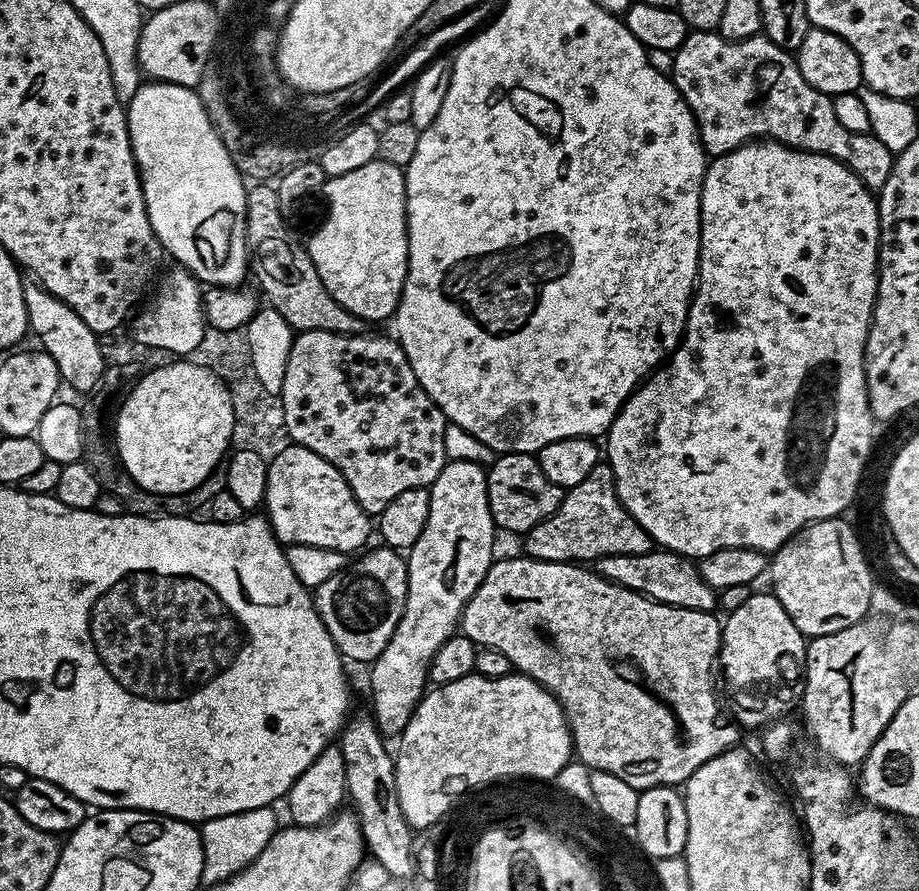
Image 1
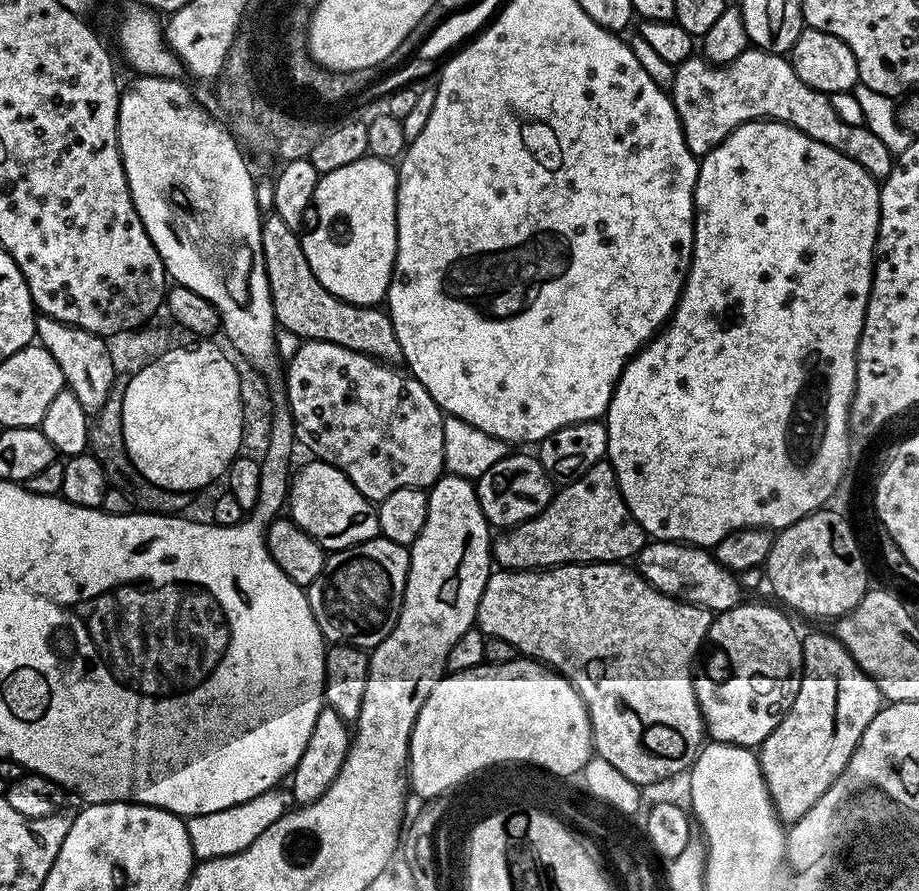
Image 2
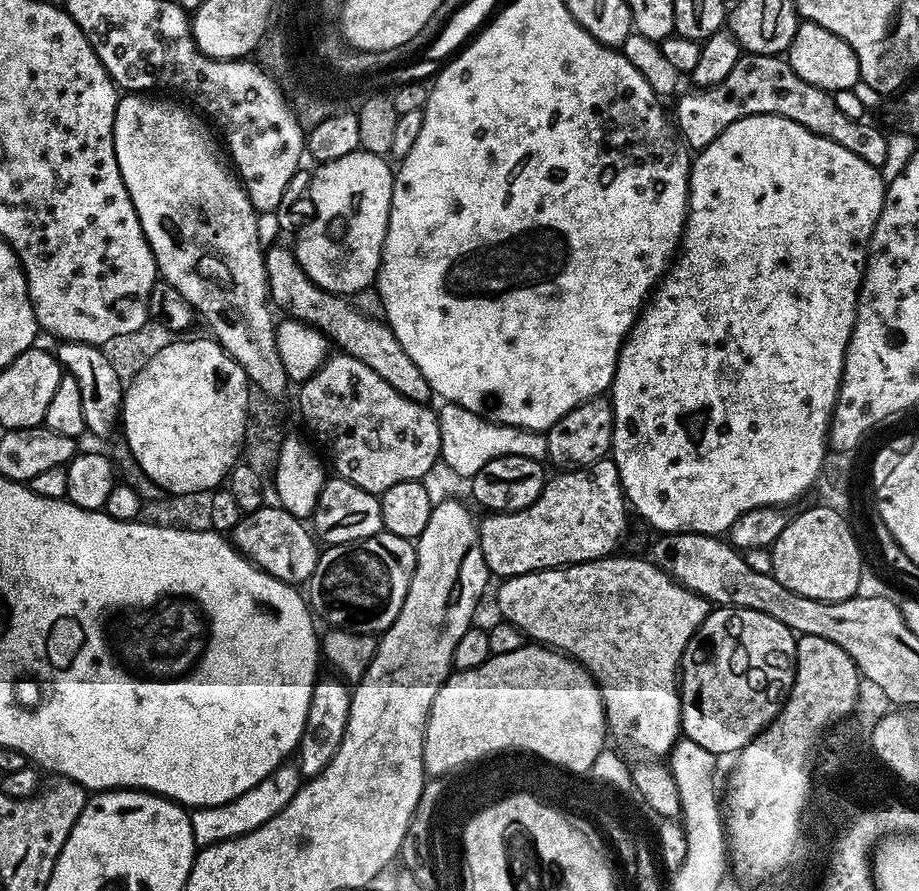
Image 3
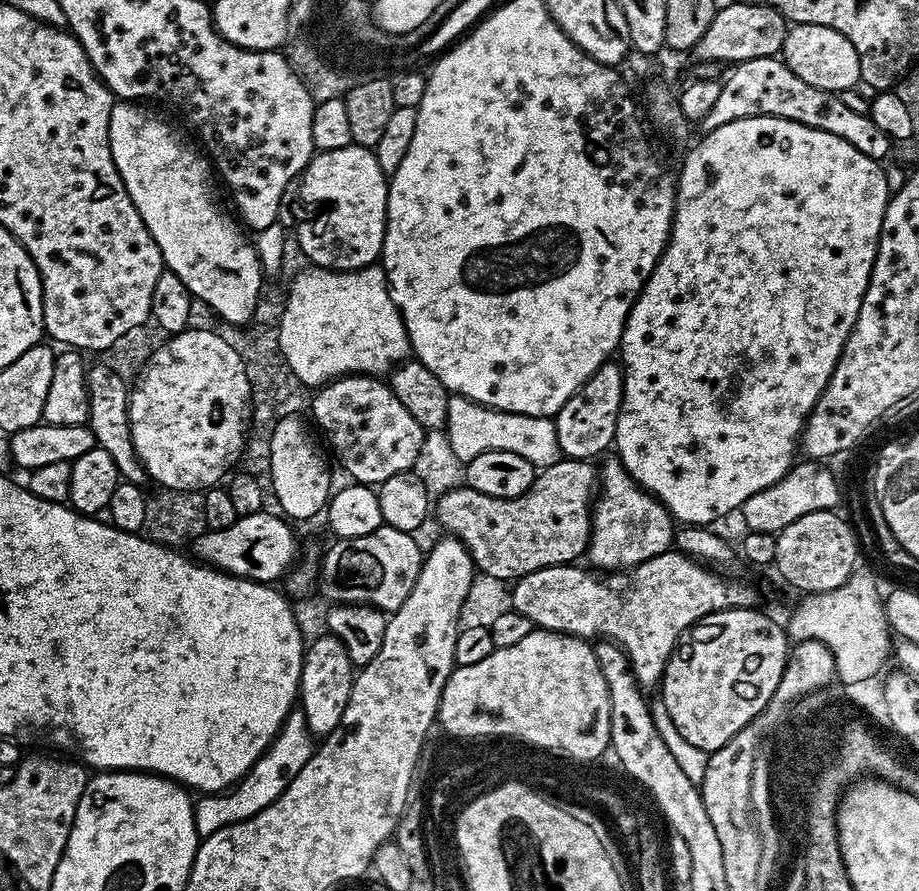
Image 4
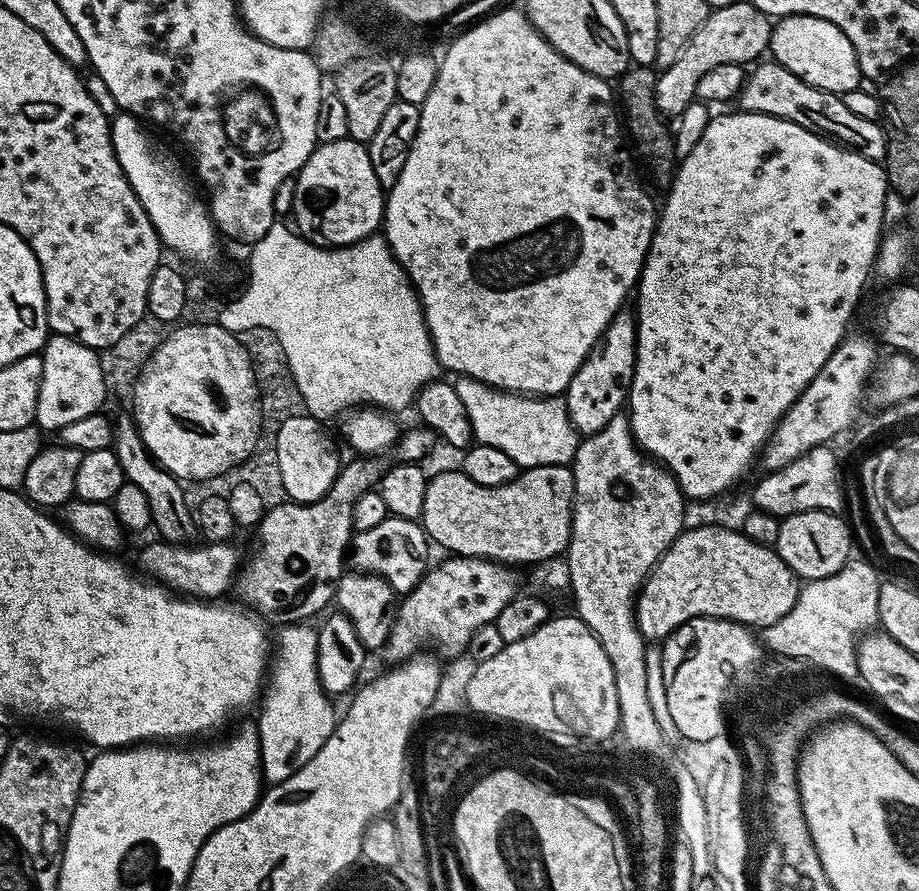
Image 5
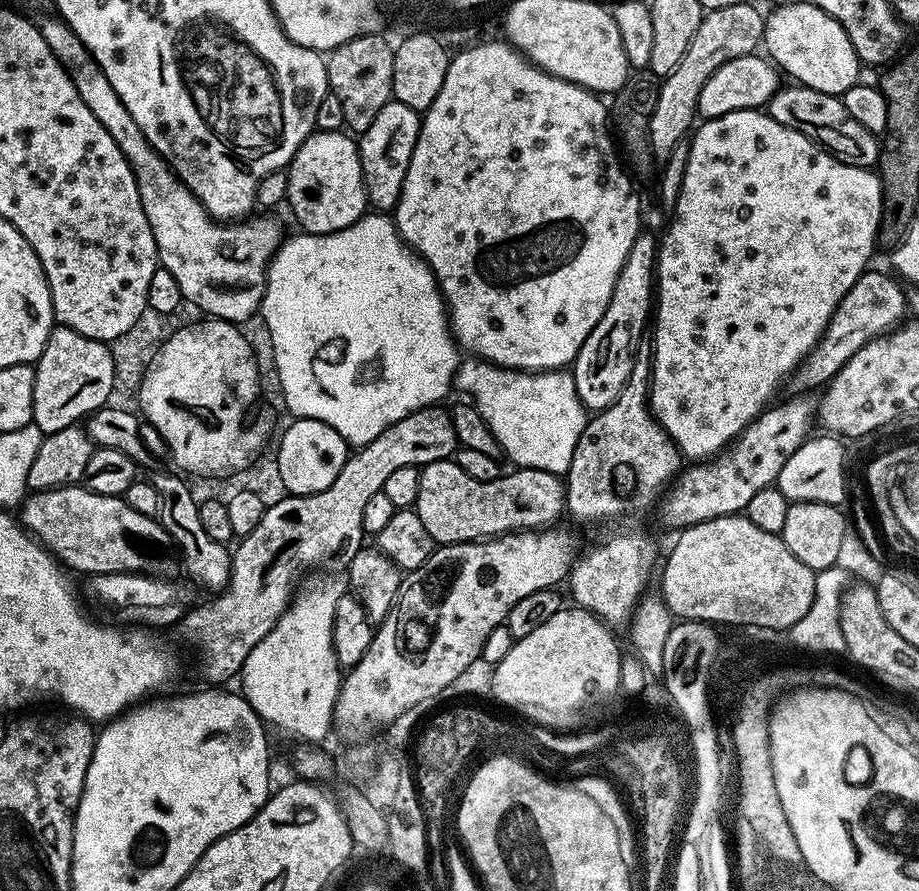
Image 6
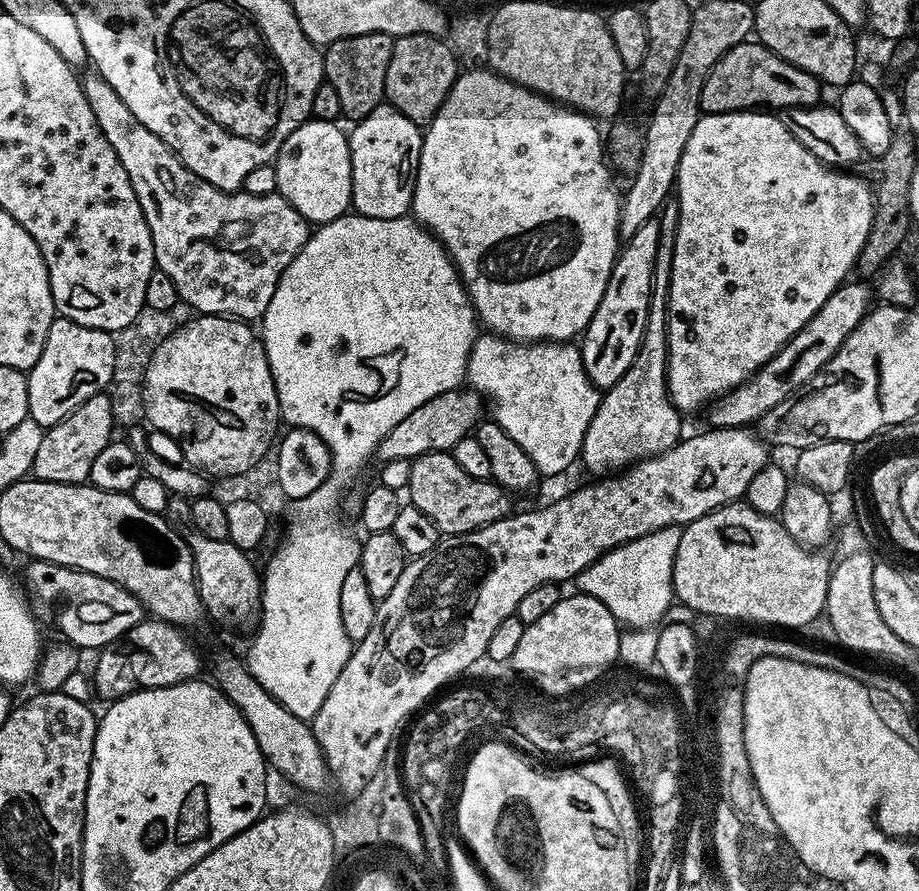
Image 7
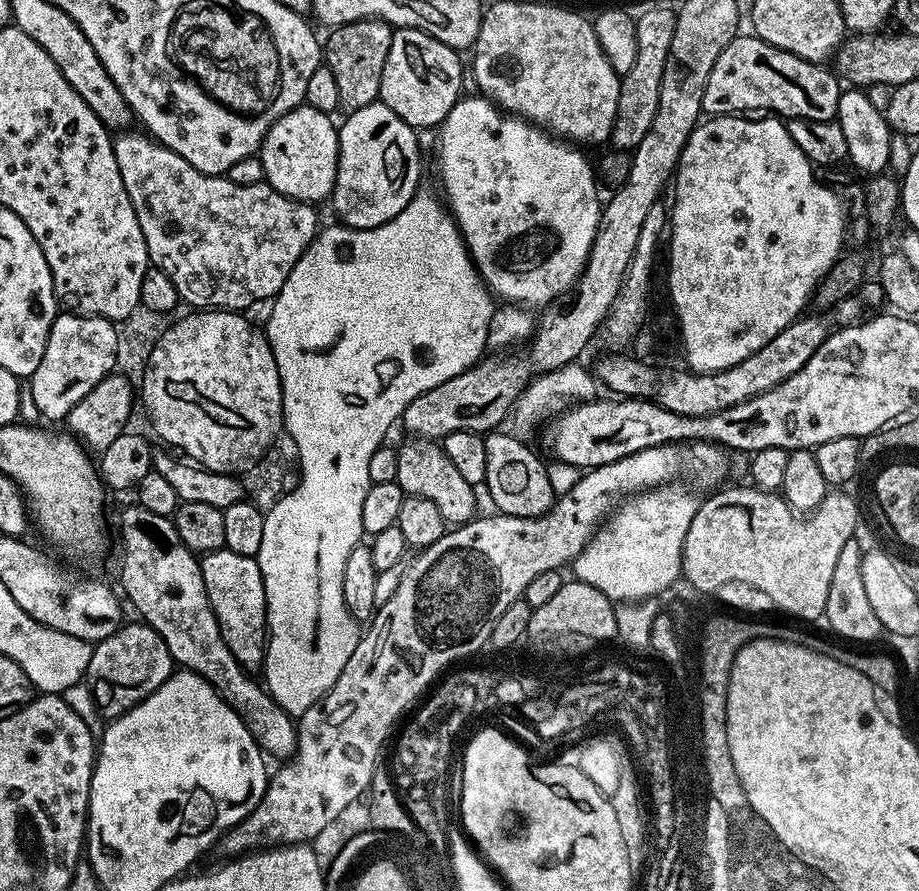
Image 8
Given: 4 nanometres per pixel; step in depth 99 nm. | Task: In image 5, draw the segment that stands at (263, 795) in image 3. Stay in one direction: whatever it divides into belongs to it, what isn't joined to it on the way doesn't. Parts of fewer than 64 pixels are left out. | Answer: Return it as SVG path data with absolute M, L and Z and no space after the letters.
M303 623L290 624L279 629L280 645L275 645L274 659L270 664L270 679L266 684L266 691L262 696L260 708L260 720L258 719L258 731L260 734L260 771L263 779L269 785L278 782L286 782L290 774L302 770L318 750L330 738L330 734L336 728L338 712L332 709L333 701L325 692L318 678L316 669L316 632L308 629Z

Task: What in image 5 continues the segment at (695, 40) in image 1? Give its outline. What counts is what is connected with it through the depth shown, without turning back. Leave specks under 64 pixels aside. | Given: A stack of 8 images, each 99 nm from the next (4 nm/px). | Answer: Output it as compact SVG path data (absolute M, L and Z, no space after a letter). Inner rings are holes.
M760 62L747 73L740 88L738 108L741 112L757 112L786 122L794 122L814 134L831 140L851 152L862 154L866 158L880 162L888 152L888 136L879 123L870 118L858 118L846 106L843 95L827 92L818 86L810 86L798 74L790 74L786 66L775 62ZM757 67L757 68L756 68ZM756 68L756 69L755 69ZM884 131L884 132L883 132Z

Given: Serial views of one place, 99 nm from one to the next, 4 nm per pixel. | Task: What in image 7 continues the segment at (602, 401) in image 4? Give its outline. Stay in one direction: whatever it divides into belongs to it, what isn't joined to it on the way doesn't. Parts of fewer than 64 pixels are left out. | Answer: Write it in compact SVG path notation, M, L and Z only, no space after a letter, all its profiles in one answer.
M653 218L647 220L629 240L623 241L616 261L612 263L612 273L606 282L602 302L598 302L598 310L594 310L594 318L590 318L579 341L585 372L599 390L614 386L614 382L630 370L630 362L634 362L634 354L638 354L642 330L646 330L646 314L650 314L650 282L654 282L659 229L659 219Z

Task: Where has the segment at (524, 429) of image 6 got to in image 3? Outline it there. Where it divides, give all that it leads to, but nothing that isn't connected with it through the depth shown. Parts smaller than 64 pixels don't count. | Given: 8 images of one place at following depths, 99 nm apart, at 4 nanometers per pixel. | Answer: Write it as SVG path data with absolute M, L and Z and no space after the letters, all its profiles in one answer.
M443 403L437 411L439 422L439 448L441 461L464 478L471 479L474 474L494 458L524 456L541 461L547 457L546 440L543 433L526 431L496 424L483 416L478 416L457 404Z

